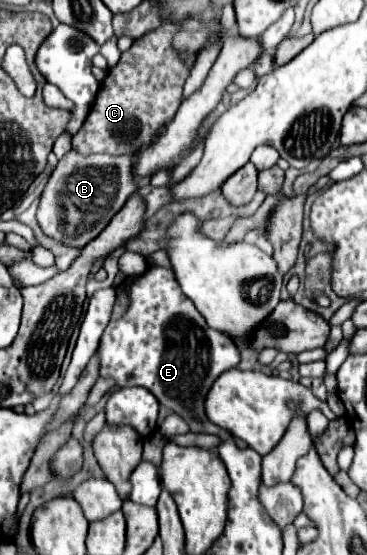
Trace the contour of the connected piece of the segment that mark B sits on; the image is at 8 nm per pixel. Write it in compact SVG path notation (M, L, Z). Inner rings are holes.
M70 150L58 162L42 192L36 218L44 234L70 246L86 246L90 240L94 240L136 190L136 182L130 178L130 162L130 156L102 154L86 158Z

